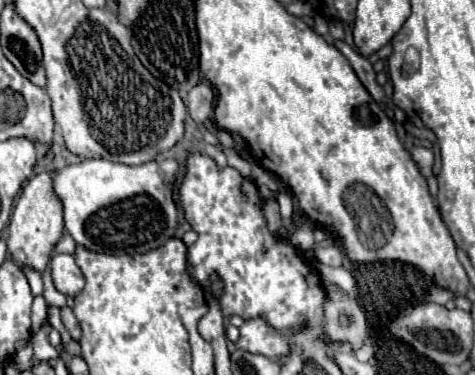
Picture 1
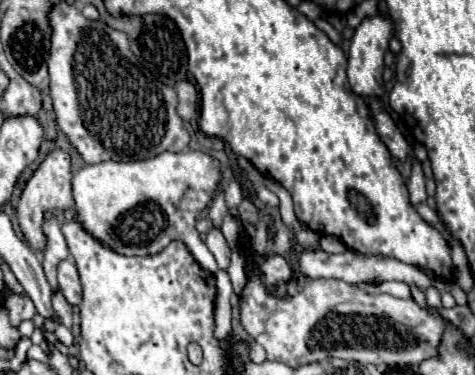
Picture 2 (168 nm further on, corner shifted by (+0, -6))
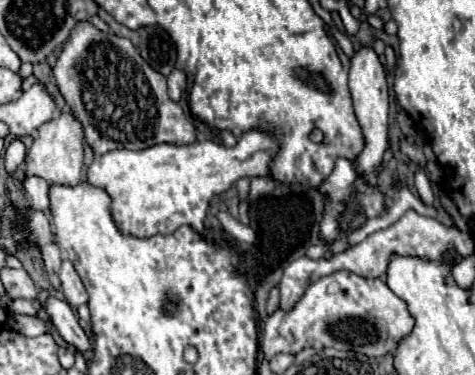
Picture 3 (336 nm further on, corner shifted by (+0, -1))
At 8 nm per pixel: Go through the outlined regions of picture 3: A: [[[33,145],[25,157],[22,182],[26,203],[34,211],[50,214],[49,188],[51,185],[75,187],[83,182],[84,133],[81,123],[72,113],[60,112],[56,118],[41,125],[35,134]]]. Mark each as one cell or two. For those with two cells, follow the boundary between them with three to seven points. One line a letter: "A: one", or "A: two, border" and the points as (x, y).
A: two, border (24, 177), (26, 175), (37, 175), (49, 186)

